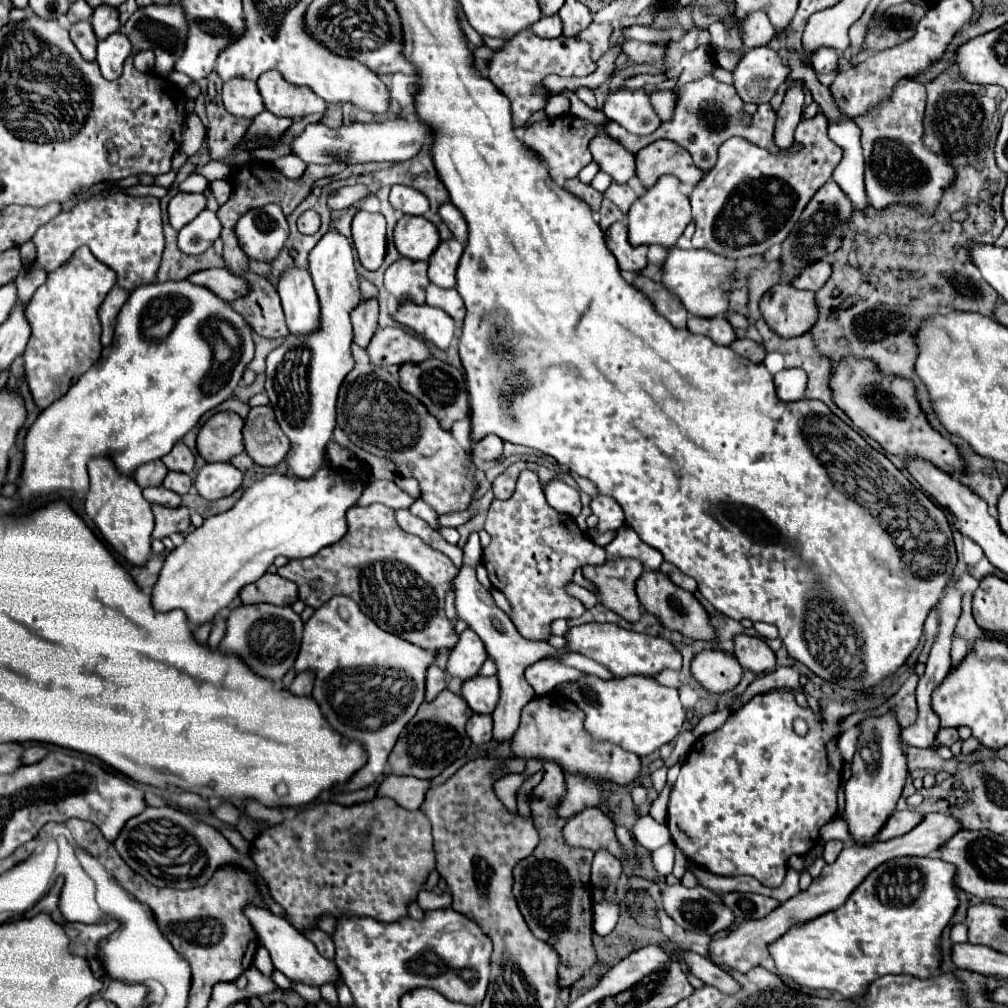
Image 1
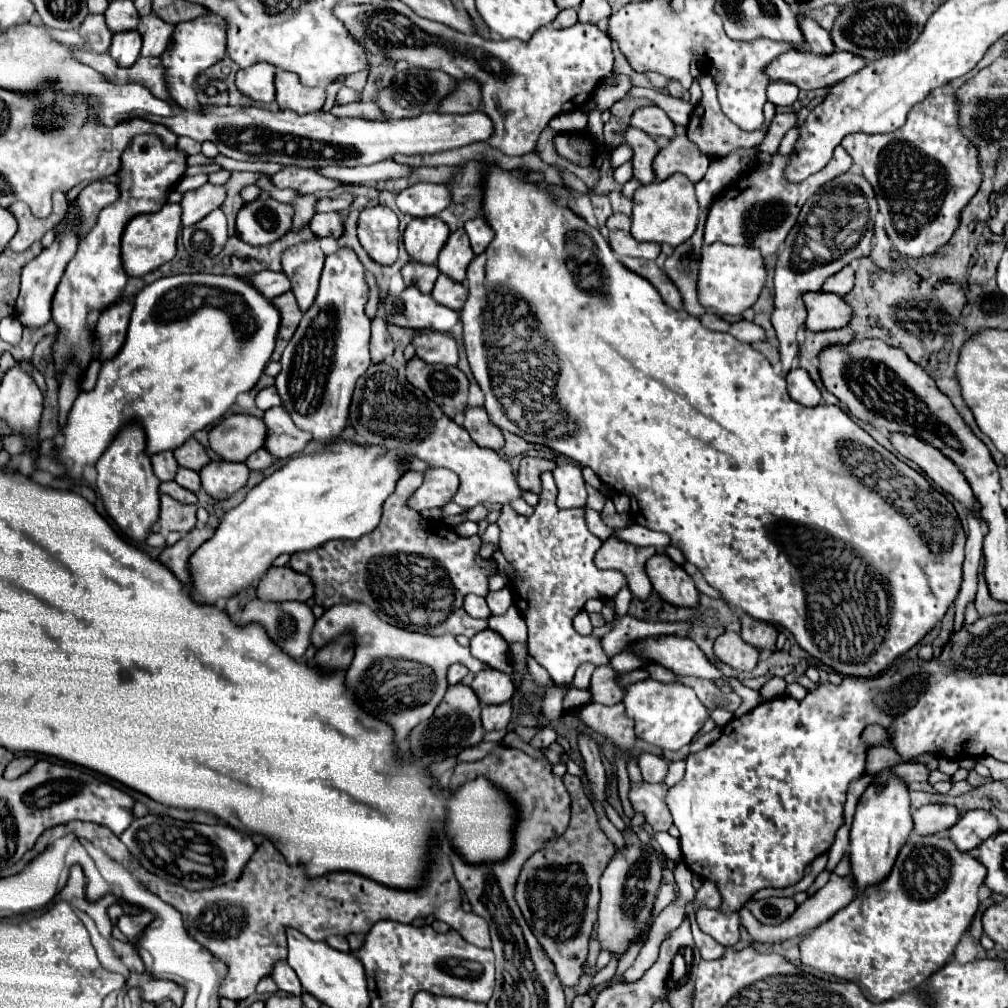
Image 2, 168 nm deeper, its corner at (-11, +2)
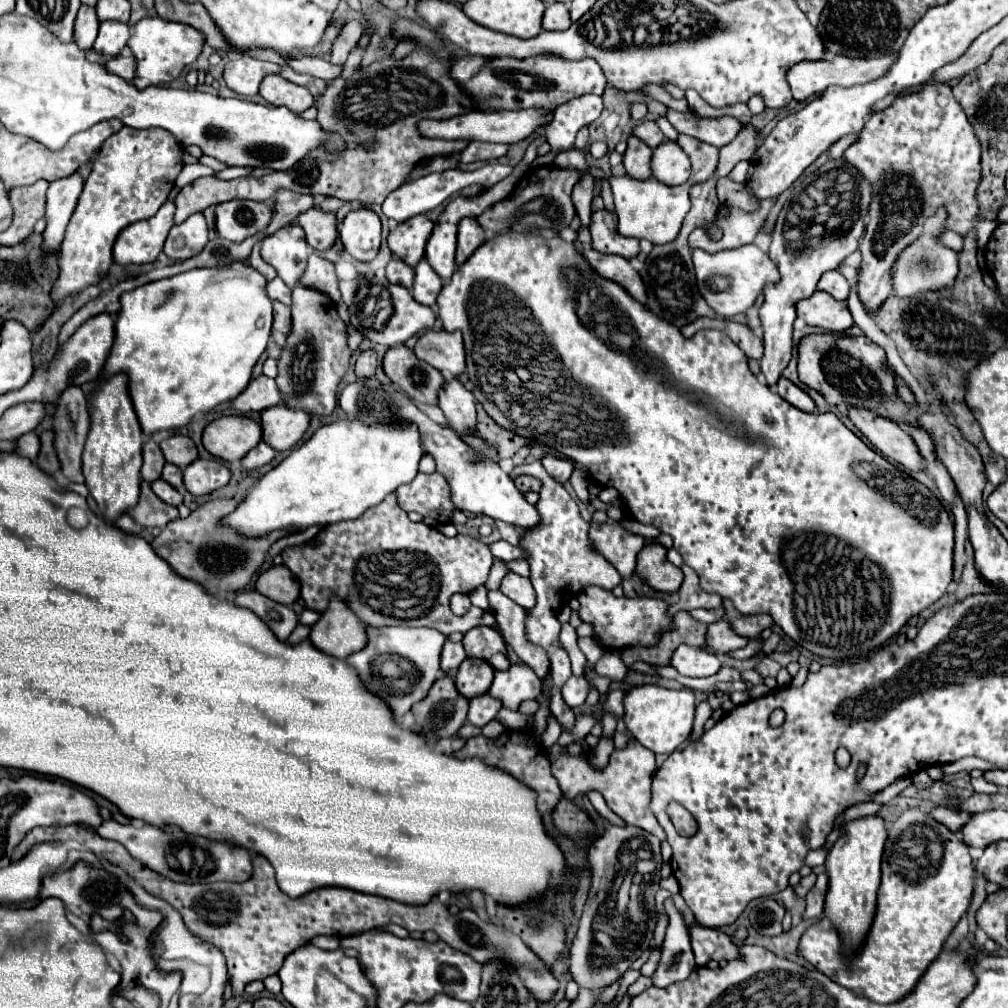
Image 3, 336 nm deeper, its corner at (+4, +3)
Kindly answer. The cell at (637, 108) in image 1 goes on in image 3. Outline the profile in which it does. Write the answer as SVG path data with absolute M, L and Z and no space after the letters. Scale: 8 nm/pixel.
M642 121L638 127L634 127L634 131L632 131L638 139L642 139L646 145L650 145L652 149L654 147L658 147L666 137L664 137L664 133L658 129L658 125L654 123L654 121Z

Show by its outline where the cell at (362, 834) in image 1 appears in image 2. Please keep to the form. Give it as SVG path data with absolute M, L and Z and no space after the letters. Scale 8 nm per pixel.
M67 822L61 826L53 826L45 830L37 840L35 848L31 848L23 860L15 866L19 872L27 862L31 862L37 854L41 854L55 838L65 832L73 832L77 838L87 838L95 842L101 850L105 850L113 860L121 862L141 884L147 886L153 894L157 894L167 904L175 906L183 914L183 922L187 932L207 950L211 950L217 958L221 958L227 966L227 978L221 982L221 996L231 1000L245 1000L255 992L255 986L261 978L271 976L277 962L287 958L287 928L301 930L311 940L327 940L333 934L367 934L371 926L379 920L395 920L401 924L411 924L415 918L435 916L435 920L447 922L453 930L457 930L465 942L491 948L489 924L485 918L463 912L461 910L461 888L453 874L453 866L443 852L441 844L433 846L433 864L427 874L427 882L417 890L395 890L373 880L367 880L359 874L351 872L331 872L321 878L307 878L303 868L291 868L283 854L269 842L267 838L257 846L251 856L249 866L243 876L235 882L215 886L209 890L187 890L183 886L175 886L151 872L147 872L123 846L123 842L101 824L85 824L85 822Z

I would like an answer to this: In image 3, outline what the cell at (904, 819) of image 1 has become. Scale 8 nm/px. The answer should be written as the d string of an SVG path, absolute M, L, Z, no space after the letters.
M934 807L928 811L928 815L940 821L942 825L946 825L950 831L958 831L964 825L964 821L970 819L970 813L960 809L950 809L950 807Z

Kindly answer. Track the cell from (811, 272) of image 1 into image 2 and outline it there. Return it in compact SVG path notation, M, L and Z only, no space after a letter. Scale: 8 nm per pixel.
M845 266L843 270L839 270L831 278L827 278L827 282L823 284L823 290L835 292L837 296L845 296L853 290L853 286L855 286L855 272L851 266Z

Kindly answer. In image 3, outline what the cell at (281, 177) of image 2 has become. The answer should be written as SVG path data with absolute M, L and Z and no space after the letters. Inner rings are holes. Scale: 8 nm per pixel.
M420 49L412 51L408 57L400 61L384 59L380 63L360 67L350 79L330 81L326 93L320 97L316 107L316 121L324 129L336 131L346 139L348 149L344 153L328 155L312 151L294 169L284 173L272 171L262 177L240 177L232 181L200 177L194 183L180 189L180 193L176 195L174 223L180 225L190 215L230 199L270 201L270 197L274 197L274 193L280 189L312 195L334 195L342 201L384 203L388 193L392 193L400 183L408 179L412 167L420 159L446 153L460 153L468 145L468 141L440 141L420 137L420 133L416 131L416 123L424 117L450 119L454 115L462 115L474 109L474 105L470 105L470 99L448 77L446 63L436 59L428 51ZM372 137L378 141L378 145L366 151L360 141Z

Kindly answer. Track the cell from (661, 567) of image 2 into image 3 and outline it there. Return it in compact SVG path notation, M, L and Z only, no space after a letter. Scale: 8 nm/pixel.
M648 543L638 553L636 573L652 589L662 593L676 593L682 585L682 571L666 559L666 547L658 543Z

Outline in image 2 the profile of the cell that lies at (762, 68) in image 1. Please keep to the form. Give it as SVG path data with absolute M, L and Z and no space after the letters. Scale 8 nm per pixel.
M791 50L787 54L781 54L779 58L775 58L775 62L771 62L771 66L767 68L767 76L773 82L789 82L795 84L801 90L817 90L817 88L827 88L833 84L839 84L841 80L845 80L847 76L857 74L859 70L863 70L867 66L865 58L859 58L857 54L851 52L833 52L829 56L817 56L813 52L799 52L799 50Z

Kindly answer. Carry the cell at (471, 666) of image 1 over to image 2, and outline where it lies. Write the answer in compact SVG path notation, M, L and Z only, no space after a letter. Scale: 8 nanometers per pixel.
M491 628L481 630L477 636L471 638L471 654L497 668L503 670L505 674L513 674L513 666L511 666L511 658L509 658L509 644L503 640L503 636Z

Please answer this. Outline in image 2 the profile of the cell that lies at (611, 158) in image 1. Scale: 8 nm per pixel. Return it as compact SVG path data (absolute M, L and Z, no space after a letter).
M627 128L625 142L635 152L633 154L633 176L643 184L653 182L655 172L651 168L651 162L659 152L659 144L653 142L653 138L649 134L645 134L643 130L639 130L639 128Z

